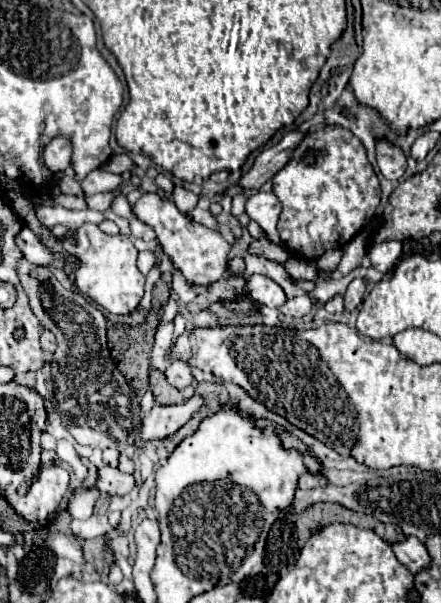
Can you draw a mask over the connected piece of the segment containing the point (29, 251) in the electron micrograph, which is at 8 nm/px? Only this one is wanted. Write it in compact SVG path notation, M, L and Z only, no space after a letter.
M22 226L22 230L16 234L16 246L22 250L24 258L34 264L54 264L56 268L62 268L66 264L66 256L52 256L28 226Z

